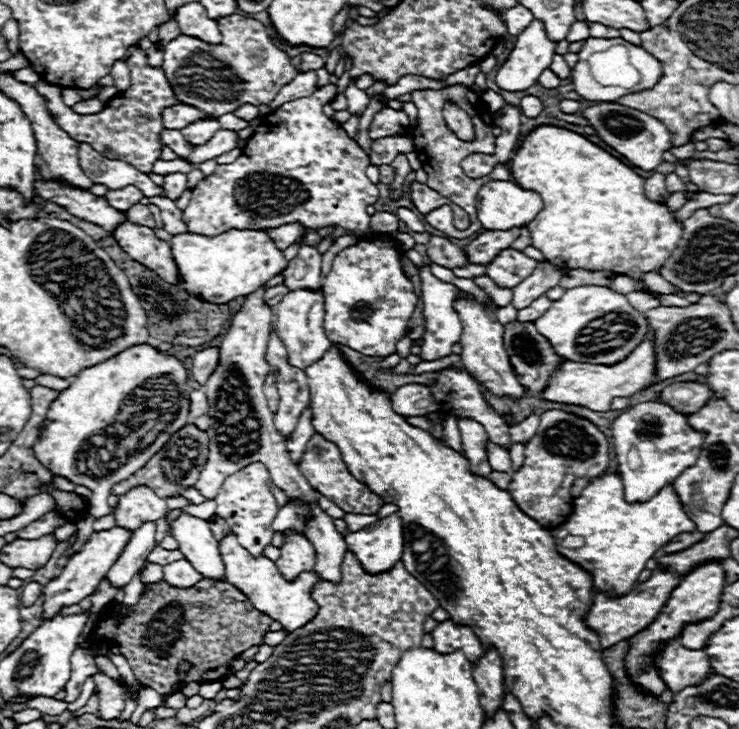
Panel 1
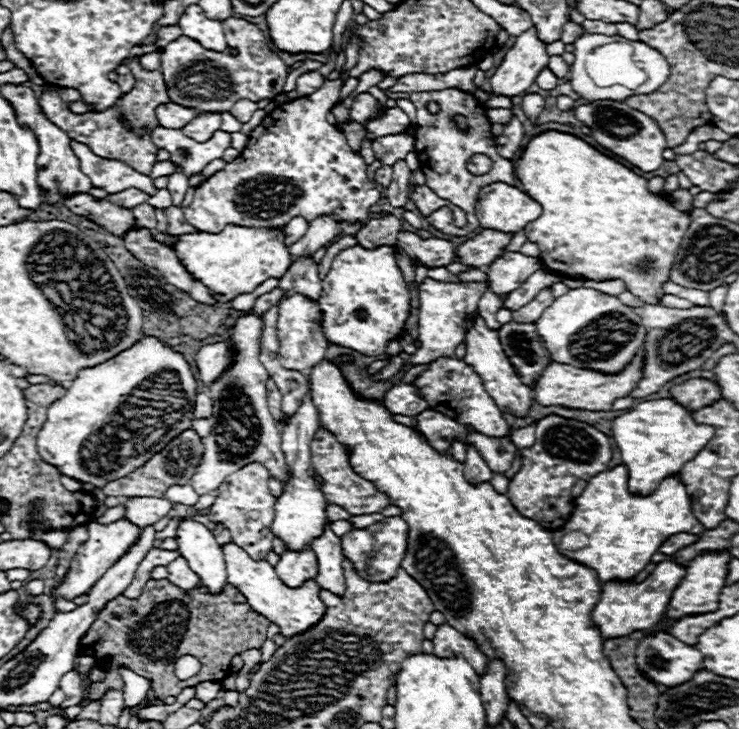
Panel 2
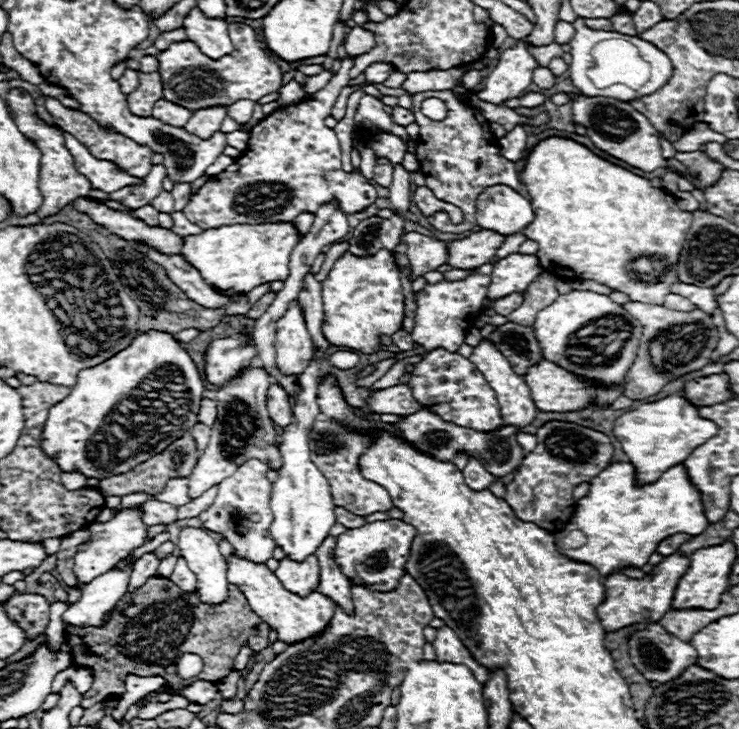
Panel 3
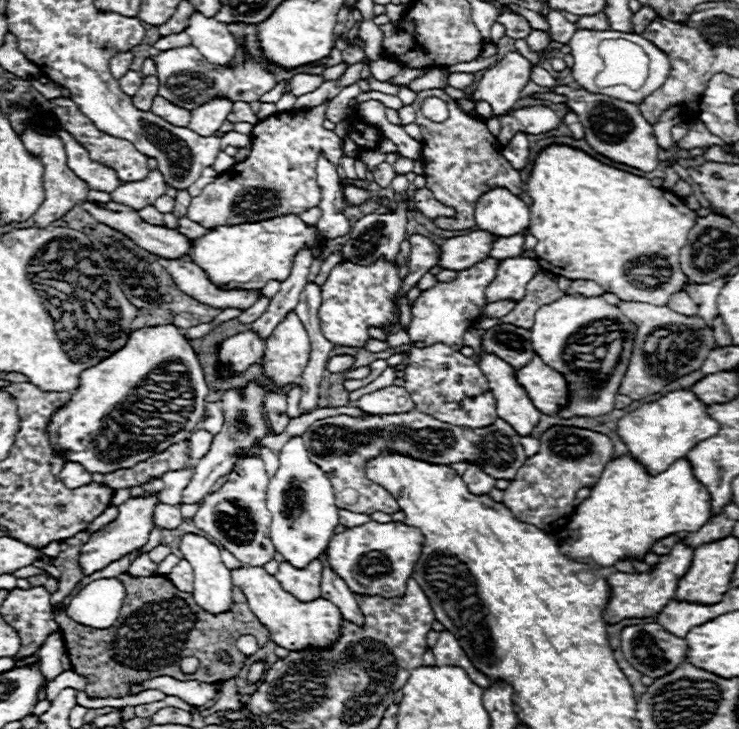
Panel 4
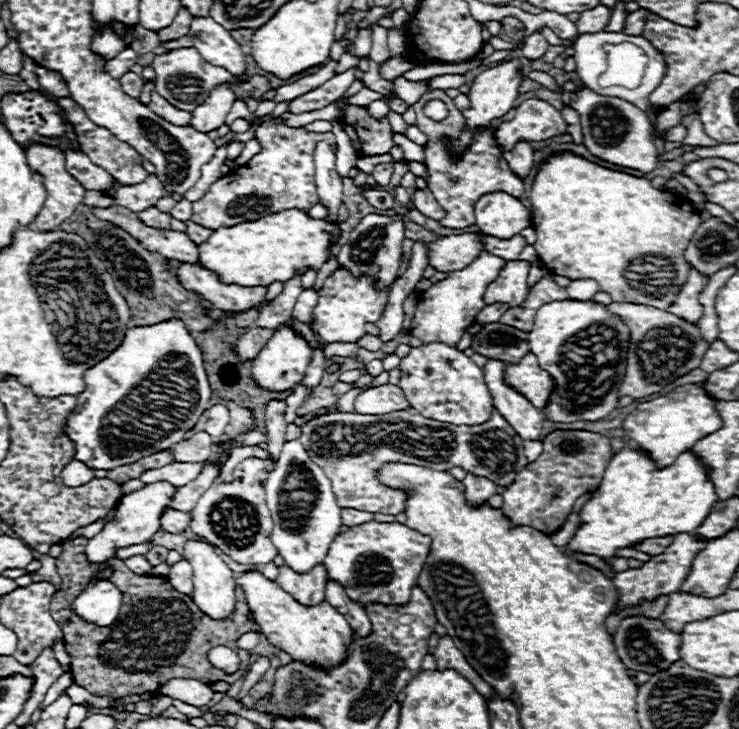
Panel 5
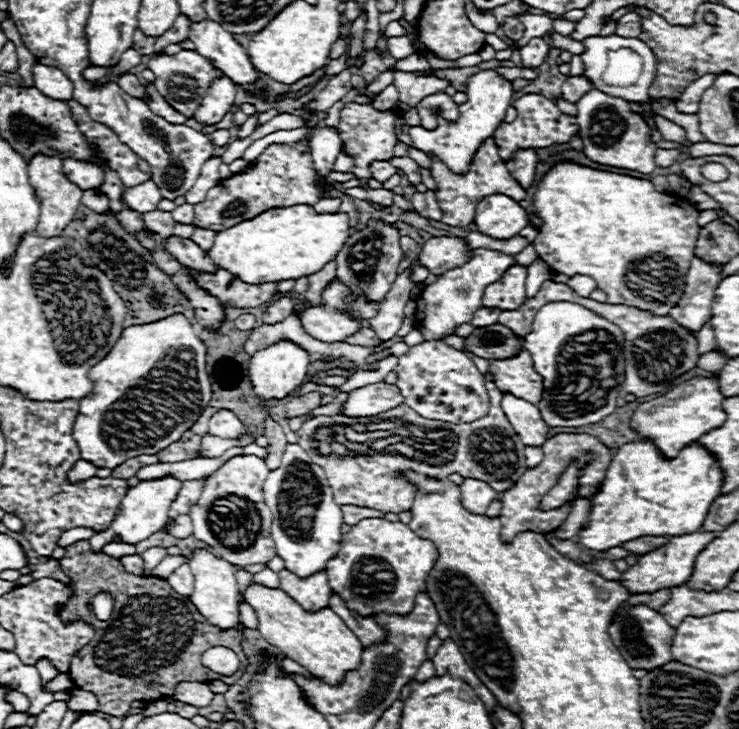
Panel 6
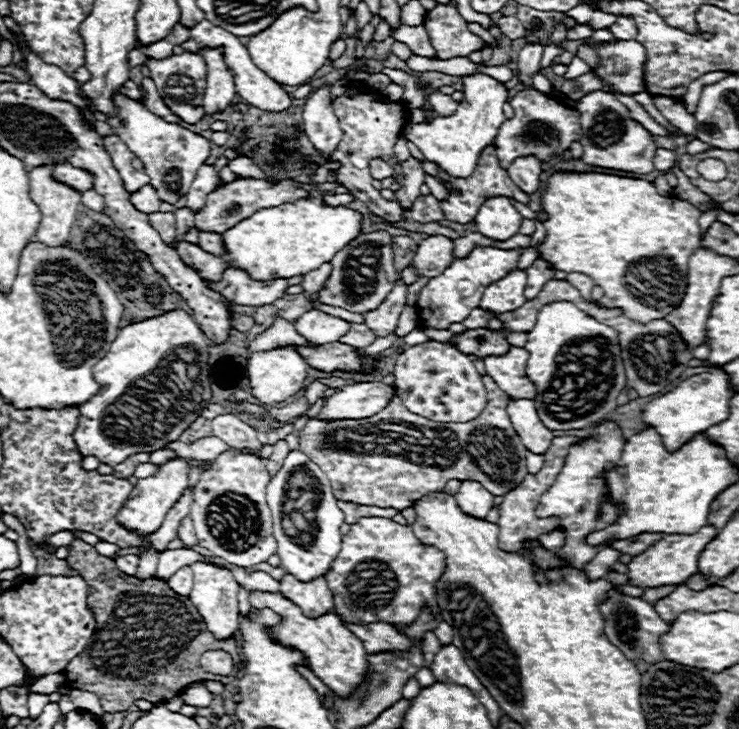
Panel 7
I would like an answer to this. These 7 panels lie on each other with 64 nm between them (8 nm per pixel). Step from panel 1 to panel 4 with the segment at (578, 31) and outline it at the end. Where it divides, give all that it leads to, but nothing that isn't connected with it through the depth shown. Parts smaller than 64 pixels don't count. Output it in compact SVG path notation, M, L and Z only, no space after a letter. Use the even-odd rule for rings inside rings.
M550 12L550 14L546 16L546 22L548 22L550 28L552 28L554 40L560 42L560 44L568 44L570 38L574 36L574 32L576 32L576 24L568 22L560 12Z

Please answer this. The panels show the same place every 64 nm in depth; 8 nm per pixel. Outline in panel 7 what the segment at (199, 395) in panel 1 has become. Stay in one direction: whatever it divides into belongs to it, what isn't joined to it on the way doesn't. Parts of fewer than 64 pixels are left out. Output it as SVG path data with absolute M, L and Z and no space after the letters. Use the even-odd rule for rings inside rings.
M222 414L212 420L212 432L230 448L236 450L262 450L262 444L256 438L256 430L244 424L234 414Z

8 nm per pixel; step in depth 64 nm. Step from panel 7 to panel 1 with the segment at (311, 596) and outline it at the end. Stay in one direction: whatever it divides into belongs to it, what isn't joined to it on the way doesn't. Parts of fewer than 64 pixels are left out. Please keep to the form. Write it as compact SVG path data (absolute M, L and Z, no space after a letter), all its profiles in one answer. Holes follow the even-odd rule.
M286 534L276 564L278 564L278 572L292 582L302 572L314 570L316 564L314 546L308 542L308 538L298 538L298 534Z

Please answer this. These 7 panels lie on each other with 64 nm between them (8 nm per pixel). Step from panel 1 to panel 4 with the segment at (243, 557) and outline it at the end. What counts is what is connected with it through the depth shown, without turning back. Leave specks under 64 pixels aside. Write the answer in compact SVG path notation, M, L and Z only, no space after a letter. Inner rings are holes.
M242 566L232 570L234 586L240 586L250 610L254 610L256 618L266 626L270 632L270 640L286 650L322 650L334 646L342 636L342 614L340 610L324 598L314 602L298 602L292 594L282 590L274 576L270 576L260 566Z

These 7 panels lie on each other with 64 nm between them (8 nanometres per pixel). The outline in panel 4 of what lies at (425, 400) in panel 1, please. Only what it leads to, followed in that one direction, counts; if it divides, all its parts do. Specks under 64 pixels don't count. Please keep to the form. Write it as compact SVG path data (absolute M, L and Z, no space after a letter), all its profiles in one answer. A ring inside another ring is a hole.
M386 386L376 392L364 394L360 400L354 402L366 414L400 414L414 408L414 402L406 394L402 386Z

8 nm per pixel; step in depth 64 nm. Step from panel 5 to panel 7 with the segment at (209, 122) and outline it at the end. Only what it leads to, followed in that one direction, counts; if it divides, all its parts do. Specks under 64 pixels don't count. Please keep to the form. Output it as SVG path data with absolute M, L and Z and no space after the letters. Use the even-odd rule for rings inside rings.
M204 48L200 54L208 66L204 110L206 114L212 114L232 104L236 88L234 88L234 78L224 62L224 48Z

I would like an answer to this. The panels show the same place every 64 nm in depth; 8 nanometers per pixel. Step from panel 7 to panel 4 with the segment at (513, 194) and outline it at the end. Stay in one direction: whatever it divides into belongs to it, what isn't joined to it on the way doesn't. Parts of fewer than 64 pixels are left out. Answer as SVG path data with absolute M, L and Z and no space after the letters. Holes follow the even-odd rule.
M442 88L422 90L418 92L416 102L412 104L416 110L416 124L422 130L422 164L424 164L424 176L426 176L426 188L432 190L434 198L438 202L450 206L456 210L454 222L448 222L448 228L442 230L468 230L474 228L474 204L478 198L492 188L508 188L512 194L520 196L526 190L526 184L522 182L522 176L518 170L510 166L510 162L500 154L502 146L496 140L494 134L486 128L484 122L478 122L470 118L466 112L462 112L454 98L450 98ZM436 96L444 100L450 108L450 116L444 122L432 122L422 116L420 106L426 98ZM490 168L490 170L488 170Z

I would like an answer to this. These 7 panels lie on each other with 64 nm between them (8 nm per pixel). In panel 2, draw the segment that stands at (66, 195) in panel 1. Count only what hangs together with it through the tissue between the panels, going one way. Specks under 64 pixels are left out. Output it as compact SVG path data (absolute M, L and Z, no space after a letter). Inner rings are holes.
M74 194L74 196L66 198L66 206L70 210L74 210L74 214L82 214L84 218L98 222L98 226L110 230L110 234L124 236L128 230L140 228L140 226L136 226L132 210L114 206L108 200L92 198L90 194Z

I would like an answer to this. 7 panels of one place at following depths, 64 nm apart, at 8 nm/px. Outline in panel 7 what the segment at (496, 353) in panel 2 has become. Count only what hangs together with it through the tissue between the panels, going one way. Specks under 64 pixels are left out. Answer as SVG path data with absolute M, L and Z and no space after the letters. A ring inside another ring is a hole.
M510 400L508 414L516 434L530 452L544 454L550 448L554 434L540 422L532 400Z

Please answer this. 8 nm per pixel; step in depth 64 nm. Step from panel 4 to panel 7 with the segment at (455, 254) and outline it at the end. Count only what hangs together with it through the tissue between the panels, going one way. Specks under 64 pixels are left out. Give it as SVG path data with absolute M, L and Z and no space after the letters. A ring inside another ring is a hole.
M428 236L418 244L410 266L416 268L418 276L432 278L434 274L440 274L452 260L452 240L444 236Z

